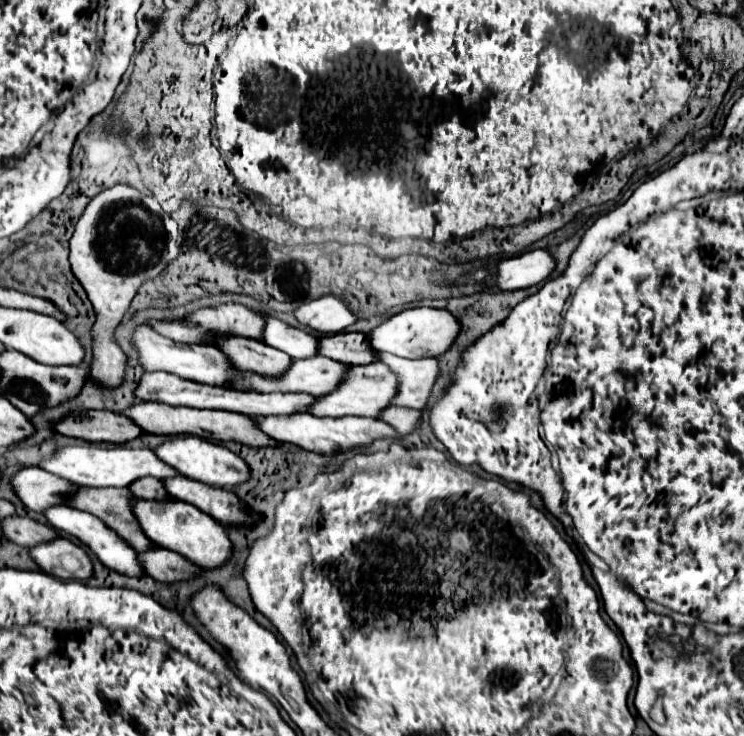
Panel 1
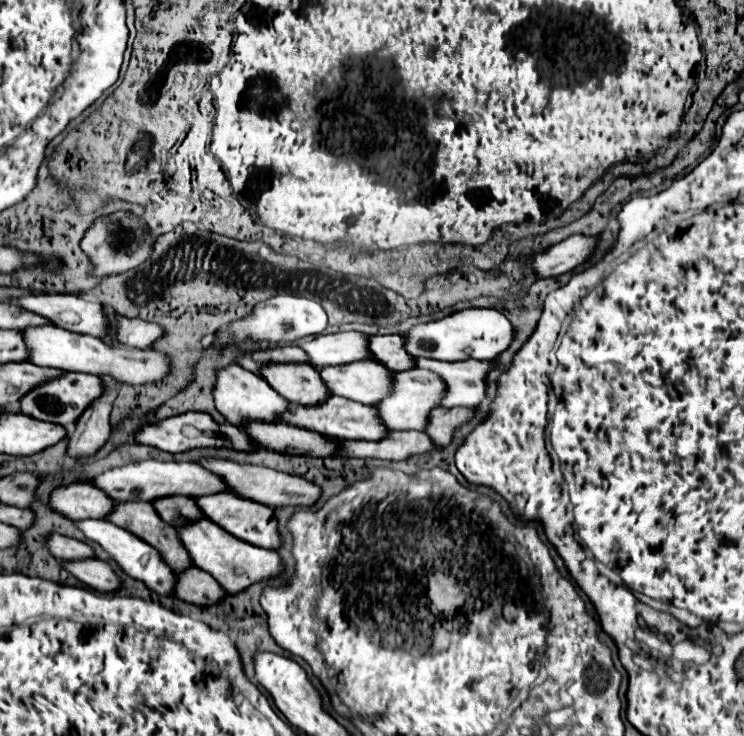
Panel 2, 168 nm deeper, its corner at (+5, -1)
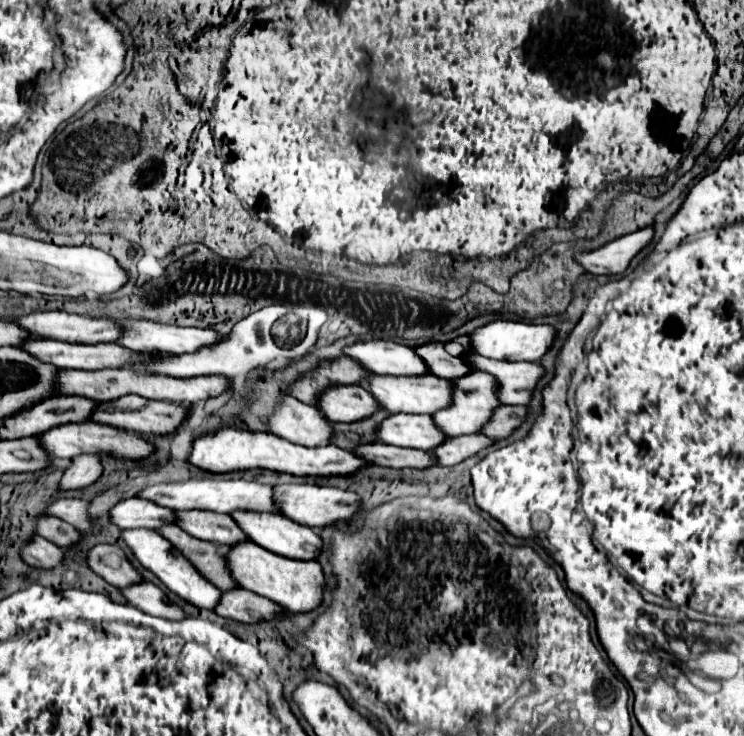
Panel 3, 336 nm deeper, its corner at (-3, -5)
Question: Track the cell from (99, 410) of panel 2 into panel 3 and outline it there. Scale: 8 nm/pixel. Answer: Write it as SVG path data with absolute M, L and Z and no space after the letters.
M92 454L76 456L72 460L72 466L64 472L64 476L62 476L60 484L58 484L58 490L80 490L80 488L86 488L86 486L94 484L100 474L102 474L100 456L92 456Z

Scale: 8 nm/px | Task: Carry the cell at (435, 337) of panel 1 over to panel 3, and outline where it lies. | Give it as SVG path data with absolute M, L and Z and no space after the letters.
M494 320L482 328L476 328L470 338L474 344L474 354L494 358L494 360L526 360L540 362L542 356L550 350L556 336L556 328L550 324L526 324L512 320Z

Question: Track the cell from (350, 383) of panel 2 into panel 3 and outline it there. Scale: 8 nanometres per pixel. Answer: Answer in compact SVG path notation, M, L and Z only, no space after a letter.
M434 374L426 376L370 376L364 386L388 412L406 412L406 414L434 414L452 404L454 382L438 378Z

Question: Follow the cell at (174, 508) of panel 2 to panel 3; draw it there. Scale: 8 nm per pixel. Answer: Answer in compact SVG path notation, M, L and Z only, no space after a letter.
M202 510L178 512L178 526L196 538L216 542L226 548L232 548L234 544L250 540L238 528L232 516L216 514L216 512L202 512Z

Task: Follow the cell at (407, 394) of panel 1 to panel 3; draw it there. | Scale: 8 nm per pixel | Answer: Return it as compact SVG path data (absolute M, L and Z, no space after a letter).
M470 354L468 360L476 370L498 378L498 398L502 404L528 404L536 382L546 374L540 362L506 362L484 358L480 354Z

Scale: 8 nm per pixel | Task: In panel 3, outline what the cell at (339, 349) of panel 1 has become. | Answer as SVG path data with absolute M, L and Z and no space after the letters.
M434 342L424 344L424 346L416 348L416 352L418 352L418 356L422 356L422 360L426 360L426 366L430 368L430 372L440 378L456 380L456 378L462 378L474 370L466 358L450 356L446 352L444 344L434 344Z

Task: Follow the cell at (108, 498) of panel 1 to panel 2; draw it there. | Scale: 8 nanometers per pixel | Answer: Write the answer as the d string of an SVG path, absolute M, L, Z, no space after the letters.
M116 500L106 520L154 546L172 570L178 572L178 568L186 568L186 564L192 564L188 552L182 548L182 542L178 540L178 530L162 522L150 502Z

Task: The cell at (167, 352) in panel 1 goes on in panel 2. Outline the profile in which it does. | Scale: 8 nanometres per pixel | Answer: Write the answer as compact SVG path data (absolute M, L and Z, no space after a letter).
M228 364L226 368L216 370L212 398L214 398L216 410L230 424L234 424L234 420L242 420L242 416L254 418L254 420L274 420L274 412L282 412L282 408L288 404L288 400L278 396L278 392L274 392L270 384L266 384L266 380L262 380L260 376L256 376L254 372L238 364Z

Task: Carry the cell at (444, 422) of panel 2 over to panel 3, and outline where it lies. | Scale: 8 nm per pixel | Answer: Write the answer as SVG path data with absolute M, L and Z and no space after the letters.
M500 406L494 412L492 420L486 424L486 430L482 430L482 434L490 438L508 438L514 430L520 428L526 414L528 406Z

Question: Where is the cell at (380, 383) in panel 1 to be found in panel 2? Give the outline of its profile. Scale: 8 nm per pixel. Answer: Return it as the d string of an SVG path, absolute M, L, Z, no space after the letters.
M420 368L392 372L390 374L390 396L372 404L372 408L376 408L378 418L390 430L422 430L426 426L426 412L438 406L442 392L444 392L444 384L442 380L438 380L438 376L434 376L434 372L426 372Z

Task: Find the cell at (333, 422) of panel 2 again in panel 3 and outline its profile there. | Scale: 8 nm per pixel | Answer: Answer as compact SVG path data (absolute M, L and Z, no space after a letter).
M394 414L382 422L378 428L378 438L384 444L420 450L438 448L448 440L448 436L428 414Z

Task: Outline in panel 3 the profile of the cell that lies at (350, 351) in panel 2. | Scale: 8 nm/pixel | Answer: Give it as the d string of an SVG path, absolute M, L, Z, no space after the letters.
M384 340L360 342L346 348L344 354L350 358L356 358L374 374L422 376L430 372L426 362L416 354L414 348L394 344L394 342L384 342Z

